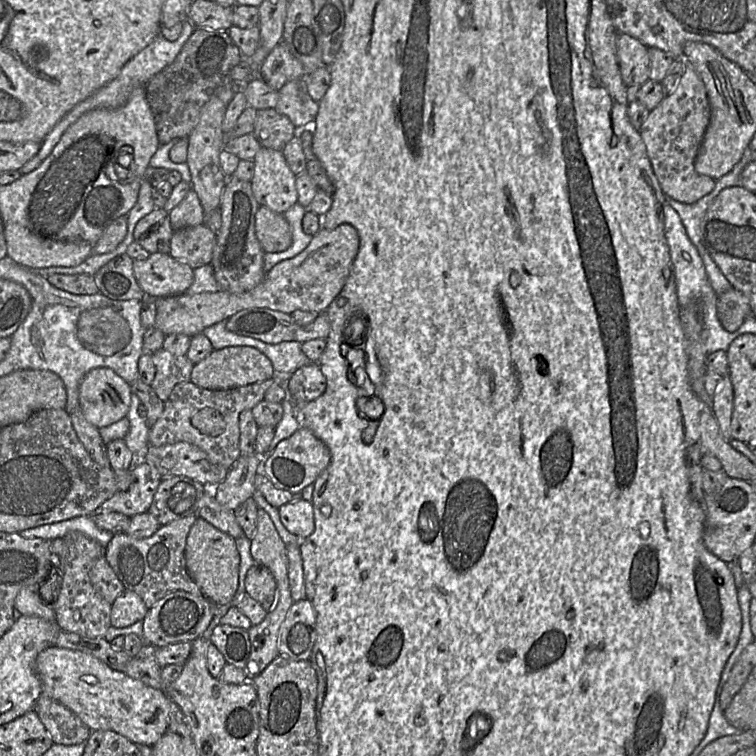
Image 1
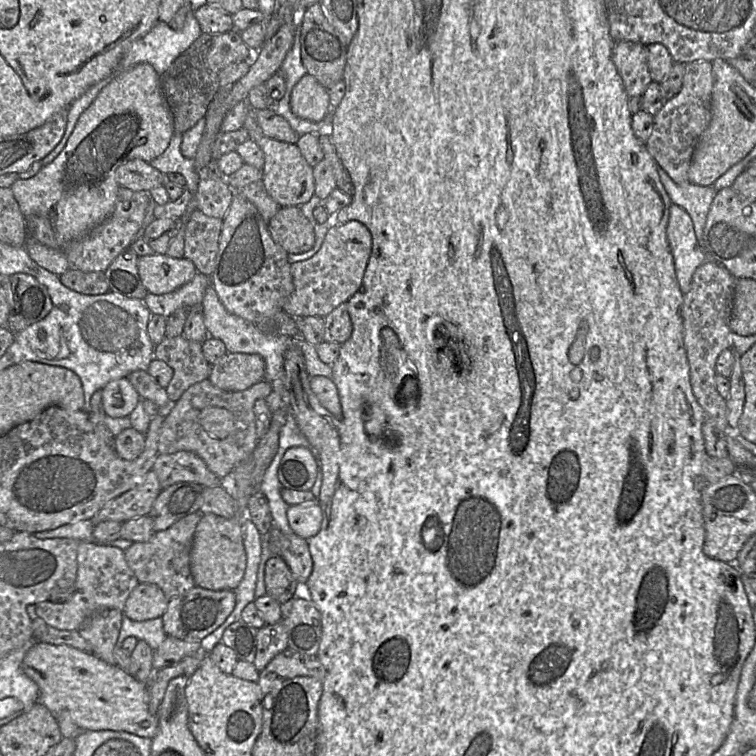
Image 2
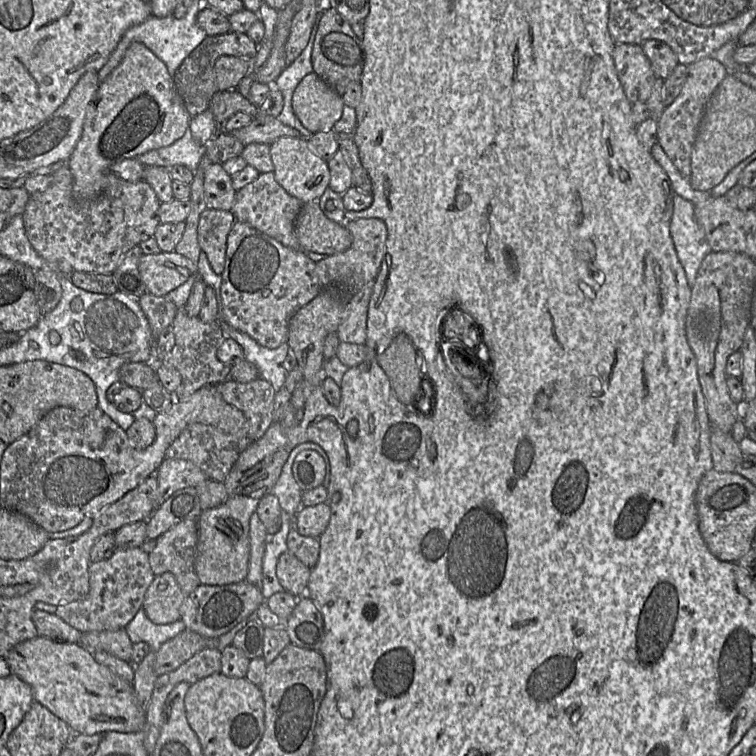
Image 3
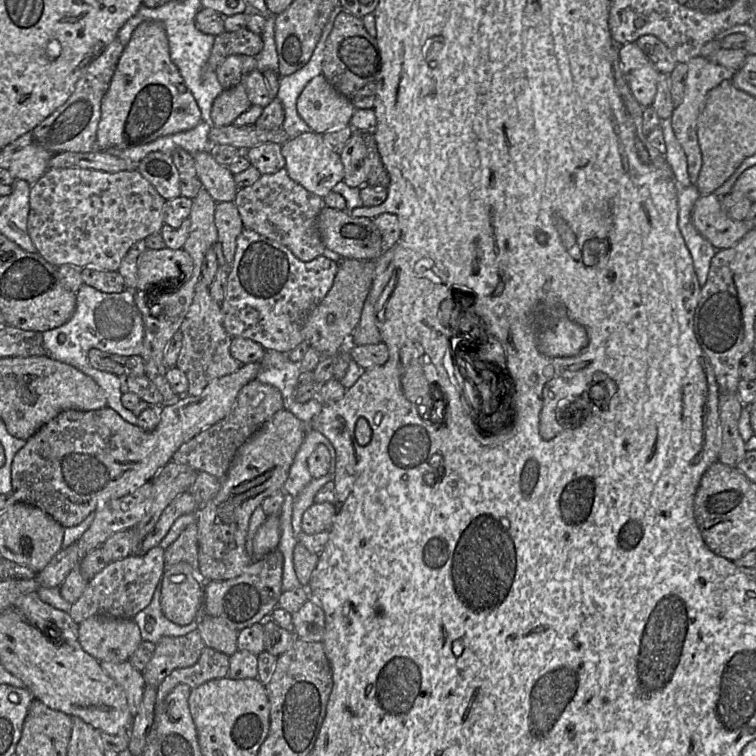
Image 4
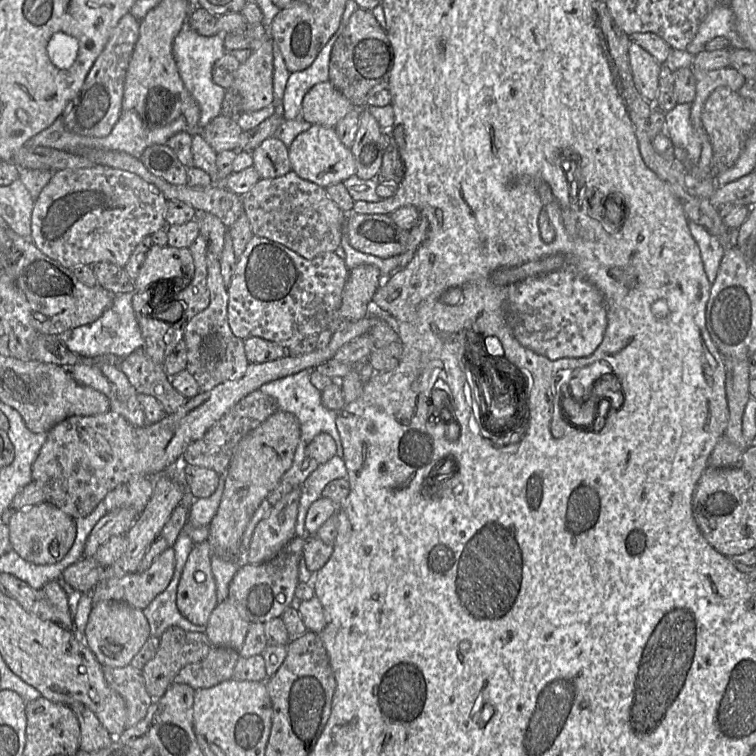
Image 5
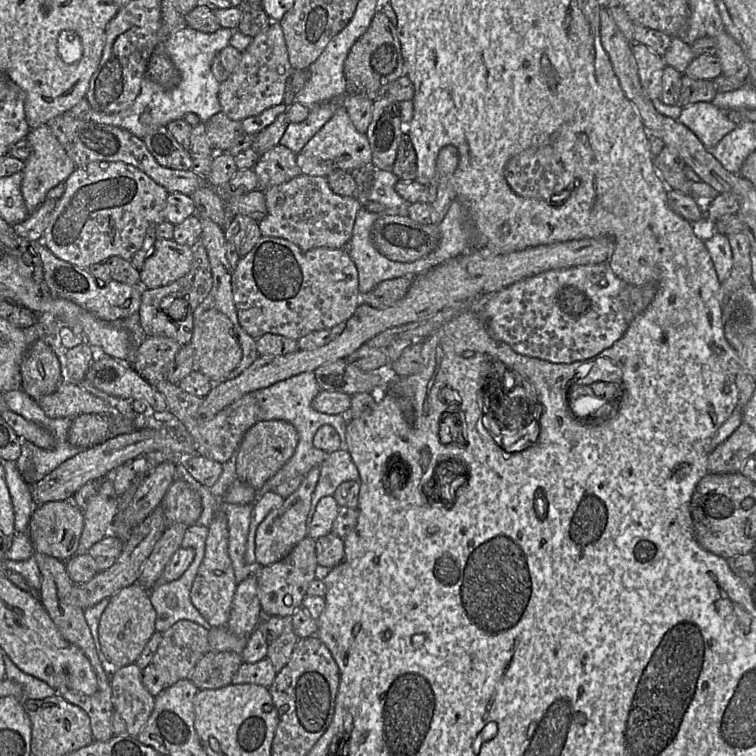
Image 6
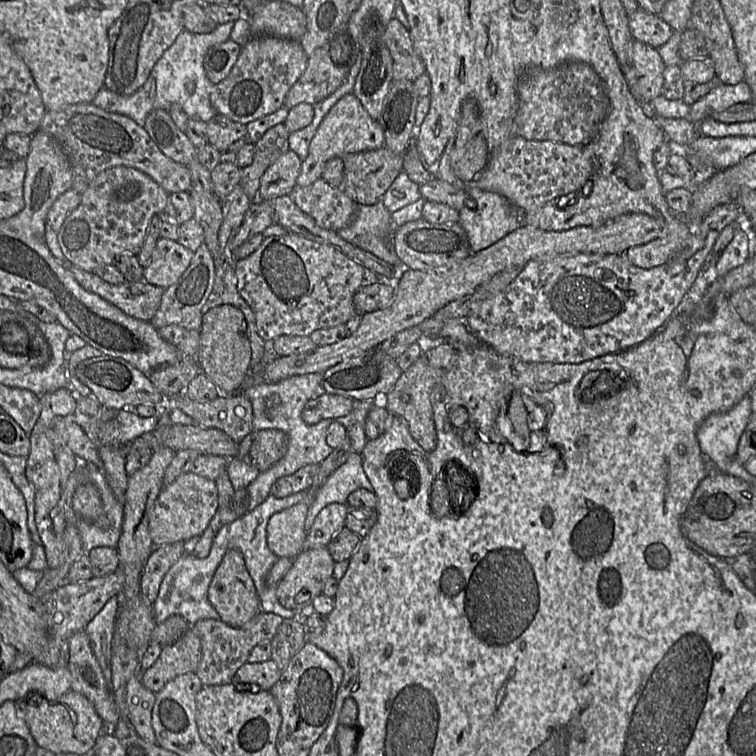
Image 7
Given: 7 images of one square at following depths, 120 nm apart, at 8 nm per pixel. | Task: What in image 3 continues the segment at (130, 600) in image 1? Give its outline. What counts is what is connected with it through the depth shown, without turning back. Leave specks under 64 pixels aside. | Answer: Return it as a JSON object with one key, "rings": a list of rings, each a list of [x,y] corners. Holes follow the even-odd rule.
{"rings":[[[173,574],[156,576],[146,591],[142,610],[155,624],[171,624],[180,620],[180,608],[186,598]]]}

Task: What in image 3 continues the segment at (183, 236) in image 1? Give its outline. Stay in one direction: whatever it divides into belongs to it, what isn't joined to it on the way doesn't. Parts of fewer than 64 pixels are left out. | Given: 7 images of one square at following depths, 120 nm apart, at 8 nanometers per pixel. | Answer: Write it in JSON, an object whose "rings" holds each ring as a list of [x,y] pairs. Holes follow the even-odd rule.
{"rings":[[[206,209],[199,218],[197,235],[201,252],[206,254],[212,270],[219,275],[225,266],[227,237],[235,221],[231,210]]]}

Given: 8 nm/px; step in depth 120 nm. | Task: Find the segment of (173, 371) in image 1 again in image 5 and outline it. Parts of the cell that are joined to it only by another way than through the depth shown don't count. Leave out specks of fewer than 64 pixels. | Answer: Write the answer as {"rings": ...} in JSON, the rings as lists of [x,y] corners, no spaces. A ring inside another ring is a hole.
{"rings":[[[208,250],[207,269],[210,303],[188,322],[183,336],[187,348],[186,370],[197,381],[200,392],[211,390],[222,382],[239,378],[250,364],[245,354],[244,340],[232,333],[228,323],[229,294],[221,274],[220,259]]]}

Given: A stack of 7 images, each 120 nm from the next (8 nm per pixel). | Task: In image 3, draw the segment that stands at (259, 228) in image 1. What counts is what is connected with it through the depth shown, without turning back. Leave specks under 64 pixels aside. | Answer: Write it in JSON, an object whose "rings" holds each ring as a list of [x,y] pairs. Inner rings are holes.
{"rings":[[[317,200],[303,203],[294,232],[304,252],[331,255],[347,250],[352,244],[351,233],[345,224],[329,219]]]}

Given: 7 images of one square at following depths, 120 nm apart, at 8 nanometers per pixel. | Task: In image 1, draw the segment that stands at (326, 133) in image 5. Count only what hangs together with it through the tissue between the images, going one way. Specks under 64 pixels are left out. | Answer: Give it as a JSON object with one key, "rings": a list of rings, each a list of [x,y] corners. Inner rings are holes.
{"rings":[[[261,147],[254,159],[250,181],[257,202],[277,213],[284,213],[298,203],[296,175],[289,168],[281,150]]]}

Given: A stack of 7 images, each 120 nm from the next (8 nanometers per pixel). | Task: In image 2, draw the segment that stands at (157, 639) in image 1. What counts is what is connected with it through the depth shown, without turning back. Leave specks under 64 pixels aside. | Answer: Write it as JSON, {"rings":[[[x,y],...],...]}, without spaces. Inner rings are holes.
{"rings":[[[195,586],[169,600],[167,610],[161,617],[163,629],[168,637],[201,641],[224,623],[233,611],[235,603],[234,591],[213,591]]]}

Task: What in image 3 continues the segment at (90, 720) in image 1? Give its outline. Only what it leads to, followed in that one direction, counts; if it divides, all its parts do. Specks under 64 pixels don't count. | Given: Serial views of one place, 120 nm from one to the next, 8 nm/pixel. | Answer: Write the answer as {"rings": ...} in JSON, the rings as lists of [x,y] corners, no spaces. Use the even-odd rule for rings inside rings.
{"rings":[[[37,635],[15,645],[3,659],[11,674],[31,687],[34,700],[66,722],[73,733],[144,732],[146,713],[137,703],[133,685],[97,663],[81,645]]]}

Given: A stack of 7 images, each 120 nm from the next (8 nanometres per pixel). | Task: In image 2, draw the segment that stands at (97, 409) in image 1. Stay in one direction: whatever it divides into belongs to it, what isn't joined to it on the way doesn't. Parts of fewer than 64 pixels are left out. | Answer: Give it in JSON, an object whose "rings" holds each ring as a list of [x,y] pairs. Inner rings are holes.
{"rings":[[[127,378],[112,380],[102,388],[102,407],[112,418],[128,417],[140,396]]]}

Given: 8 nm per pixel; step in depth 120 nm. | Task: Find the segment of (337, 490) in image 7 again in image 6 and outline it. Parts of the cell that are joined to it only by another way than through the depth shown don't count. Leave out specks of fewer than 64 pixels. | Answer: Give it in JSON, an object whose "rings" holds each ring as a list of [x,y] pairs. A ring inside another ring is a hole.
{"rings":[[[348,450],[330,453],[320,464],[320,476],[311,498],[311,506],[306,526],[312,522],[318,502],[326,496],[332,496],[337,487],[346,481],[359,481],[359,472]]]}

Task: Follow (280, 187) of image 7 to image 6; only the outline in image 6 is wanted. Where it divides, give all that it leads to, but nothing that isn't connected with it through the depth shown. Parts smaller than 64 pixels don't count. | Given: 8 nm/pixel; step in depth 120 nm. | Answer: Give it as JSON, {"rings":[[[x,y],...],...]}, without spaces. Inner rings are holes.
{"rings":[[[281,144],[261,155],[253,170],[258,178],[257,189],[263,192],[270,187],[288,182],[301,174],[296,163],[296,155],[292,150]]]}

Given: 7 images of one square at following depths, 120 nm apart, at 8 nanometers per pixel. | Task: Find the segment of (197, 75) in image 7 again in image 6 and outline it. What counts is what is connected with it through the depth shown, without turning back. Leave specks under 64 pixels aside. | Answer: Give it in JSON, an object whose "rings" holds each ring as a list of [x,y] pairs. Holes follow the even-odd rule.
{"rings":[[[181,26],[163,43],[163,52],[180,73],[180,82],[176,87],[166,89],[145,76],[134,102],[119,113],[98,113],[91,109],[86,100],[82,100],[68,112],[81,119],[125,129],[140,139],[161,126],[167,126],[171,121],[183,119],[191,112],[200,118],[201,123],[206,123],[213,115],[222,111],[218,98],[220,83],[212,74],[211,65],[217,53],[230,45],[233,32],[232,29],[220,27],[214,33],[203,33]]]}

